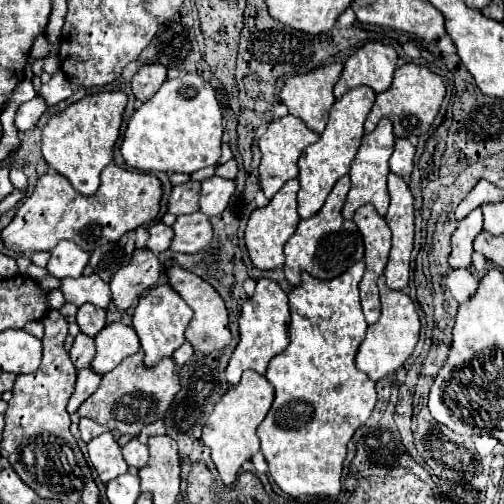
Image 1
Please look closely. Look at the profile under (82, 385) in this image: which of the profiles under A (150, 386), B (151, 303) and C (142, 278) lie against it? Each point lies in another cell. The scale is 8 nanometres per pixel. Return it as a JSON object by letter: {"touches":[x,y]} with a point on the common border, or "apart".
{"A":{"touches":[90,394]},"B":"apart","C":"apart"}

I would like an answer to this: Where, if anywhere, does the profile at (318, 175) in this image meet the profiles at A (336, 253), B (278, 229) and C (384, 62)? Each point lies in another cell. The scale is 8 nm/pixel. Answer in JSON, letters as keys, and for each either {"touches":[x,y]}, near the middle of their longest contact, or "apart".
{"A":{"touches":[325,199]},"B":{"touches":[297,199]},"C":{"touches":[355,87]}}

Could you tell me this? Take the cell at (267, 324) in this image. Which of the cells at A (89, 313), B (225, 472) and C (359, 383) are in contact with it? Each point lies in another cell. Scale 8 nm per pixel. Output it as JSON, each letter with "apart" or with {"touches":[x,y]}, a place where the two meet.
{"A":"apart","B":{"touches":[243,373]},"C":{"touches":[287,332]}}

